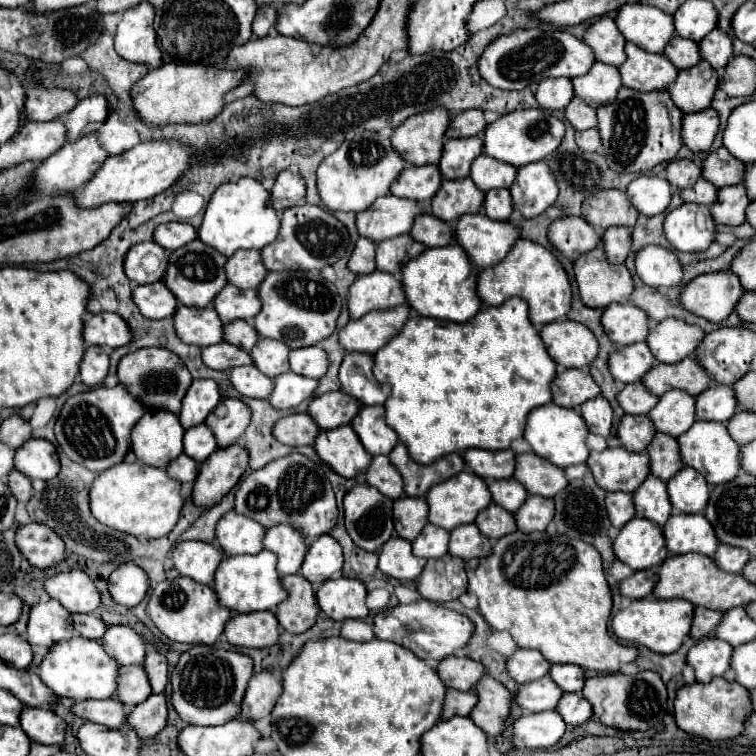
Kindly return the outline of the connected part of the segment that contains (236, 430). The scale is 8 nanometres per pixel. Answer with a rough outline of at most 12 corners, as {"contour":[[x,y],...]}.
{"contour":[[223,398],[223,416],[205,420],[221,448],[235,444],[251,420],[239,398]]}

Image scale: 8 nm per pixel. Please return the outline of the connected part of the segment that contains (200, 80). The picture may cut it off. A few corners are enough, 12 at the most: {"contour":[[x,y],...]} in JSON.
{"contour":[[165,64],[131,88],[149,128],[201,124],[241,72]]}

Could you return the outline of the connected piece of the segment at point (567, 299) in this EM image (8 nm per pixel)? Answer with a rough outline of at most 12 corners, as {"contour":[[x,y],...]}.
{"contour":[[517,240],[479,272],[487,306],[519,296],[541,330],[567,320],[571,282],[541,244]]}

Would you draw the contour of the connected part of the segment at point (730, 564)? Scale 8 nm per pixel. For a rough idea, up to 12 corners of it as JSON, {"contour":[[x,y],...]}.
{"contour":[[721,544],[713,560],[725,572],[741,572],[751,558]]}

